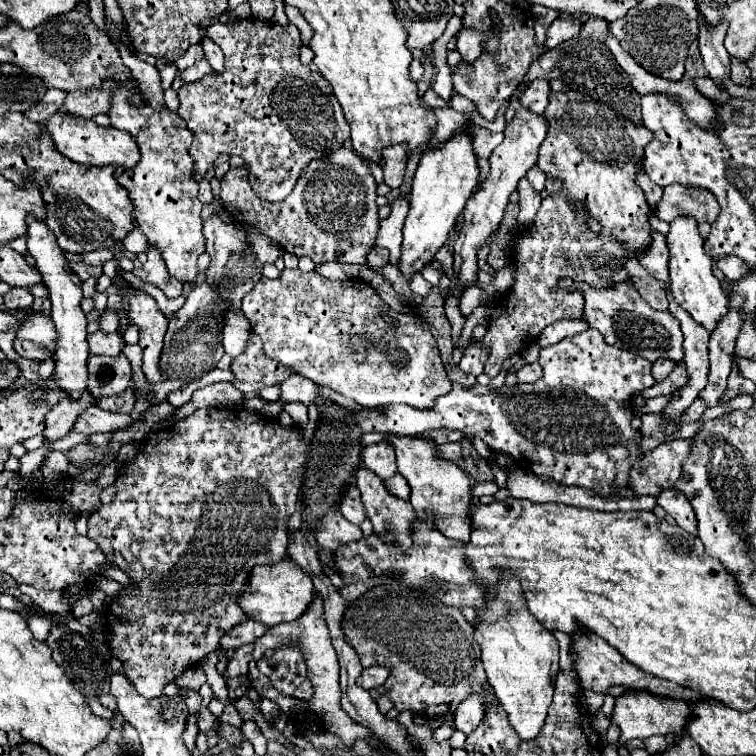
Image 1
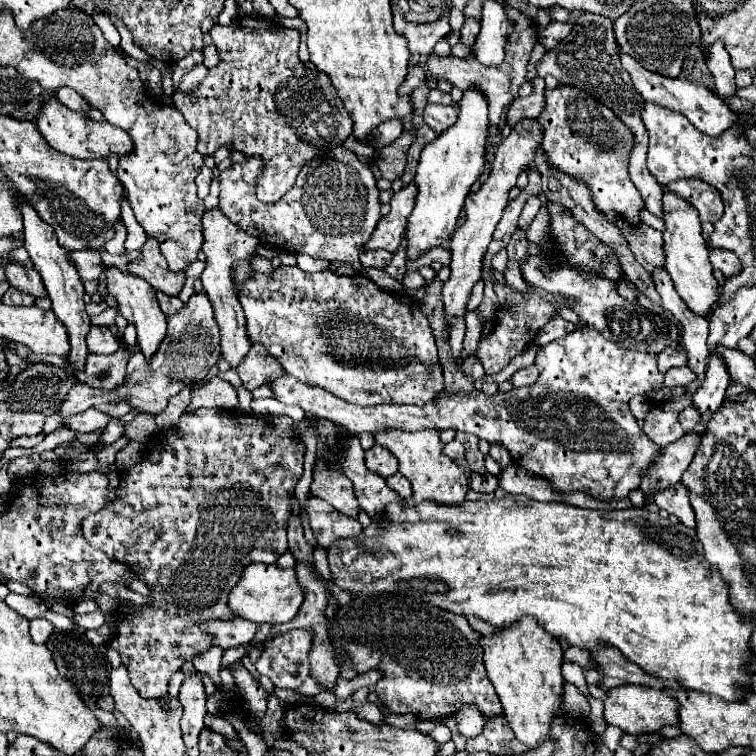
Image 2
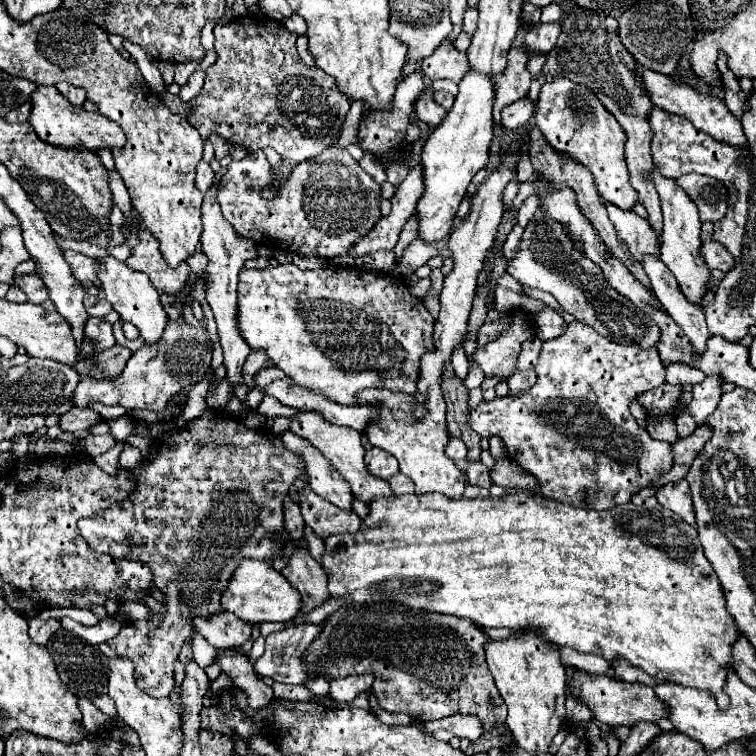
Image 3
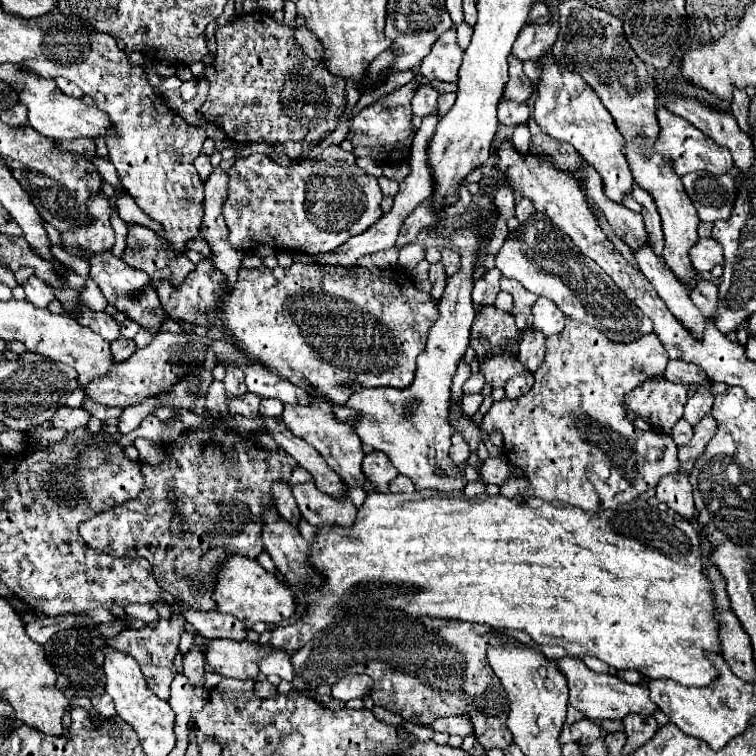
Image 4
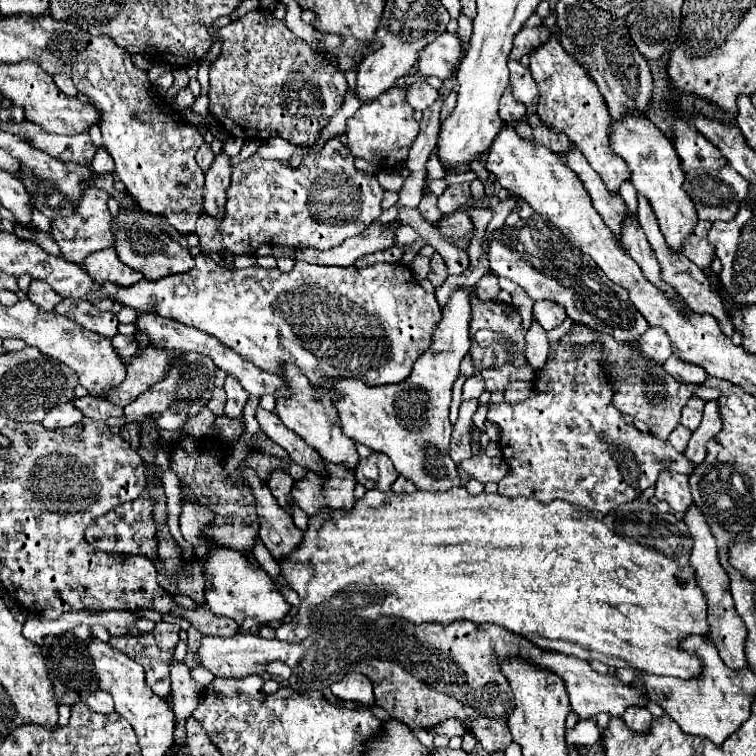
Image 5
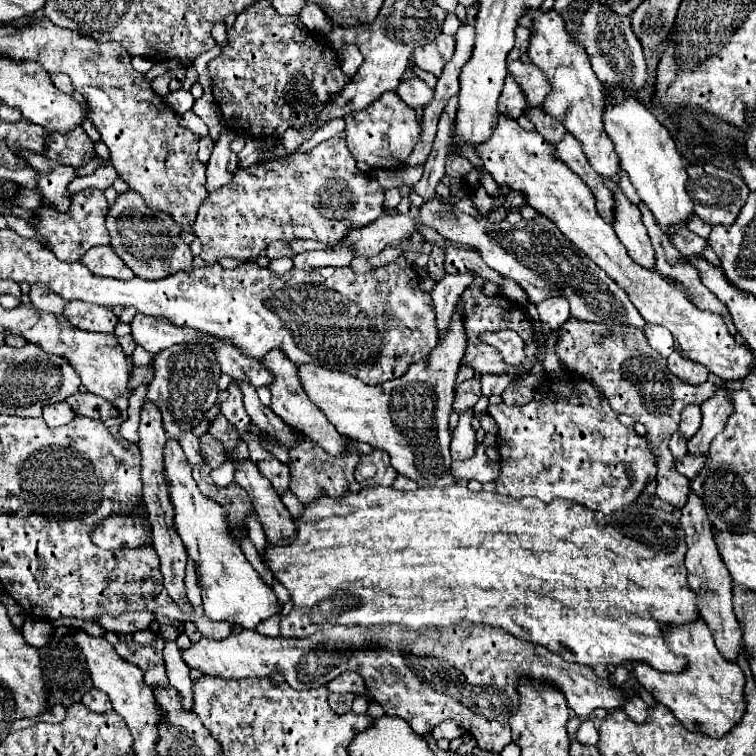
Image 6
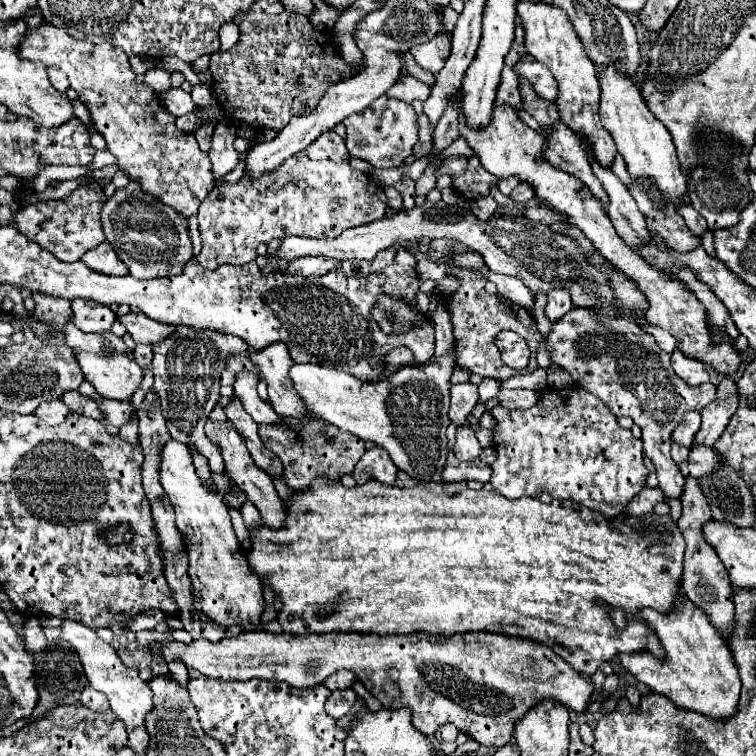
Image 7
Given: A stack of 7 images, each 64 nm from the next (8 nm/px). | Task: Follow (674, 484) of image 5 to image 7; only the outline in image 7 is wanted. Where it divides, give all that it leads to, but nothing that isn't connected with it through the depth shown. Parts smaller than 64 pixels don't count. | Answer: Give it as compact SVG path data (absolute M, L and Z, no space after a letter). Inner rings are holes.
M572 308L556 320L546 336L546 350L552 364L564 368L578 388L598 396L616 418L628 416L642 428L644 452L654 462L658 486L666 498L680 498L684 476L670 456L670 434L686 412L702 412L716 400L716 386L712 382L696 388L684 384L670 366L670 354L660 350L652 334L628 318L598 316L594 308Z

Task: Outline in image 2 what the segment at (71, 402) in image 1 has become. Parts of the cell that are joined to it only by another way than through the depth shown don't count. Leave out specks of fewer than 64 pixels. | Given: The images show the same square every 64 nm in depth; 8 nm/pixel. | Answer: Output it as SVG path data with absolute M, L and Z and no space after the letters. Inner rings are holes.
M202 292L198 296L192 296L178 314L168 318L168 334L162 340L156 354L150 358L150 362L144 362L142 352L132 354L126 368L126 380L122 386L114 390L102 390L102 388L92 388L84 382L76 382L76 386L68 392L66 400L58 408L62 414L62 422L70 414L84 412L104 402L120 402L120 400L128 402L130 408L136 408L140 412L160 414L168 406L170 396L178 394L182 388L200 382L208 374L208 368L218 362L218 358L220 358L220 334L216 320L212 316L212 306L206 294Z

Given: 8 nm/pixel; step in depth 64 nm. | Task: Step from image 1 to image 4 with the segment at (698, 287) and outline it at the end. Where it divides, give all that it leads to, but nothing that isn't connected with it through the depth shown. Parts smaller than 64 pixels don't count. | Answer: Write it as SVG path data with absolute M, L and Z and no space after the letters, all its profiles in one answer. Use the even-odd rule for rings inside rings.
M636 136L632 142L626 142L624 144L624 150L626 150L626 160L628 160L630 170L632 170L632 176L634 176L634 184L638 184L640 188L644 188L654 198L654 204L658 206L658 214L662 218L664 240L666 240L666 246L664 246L664 260L666 260L666 264L670 266L670 270L682 282L694 284L696 270L692 268L692 262L688 258L688 250L698 240L696 228L700 224L700 218L696 216L696 208L694 208L692 200L684 192L684 186L682 186L680 176L672 168L672 160L668 160L662 154L656 154L654 142L644 140L644 136ZM646 150L652 150L654 156L650 156L650 158L644 156Z

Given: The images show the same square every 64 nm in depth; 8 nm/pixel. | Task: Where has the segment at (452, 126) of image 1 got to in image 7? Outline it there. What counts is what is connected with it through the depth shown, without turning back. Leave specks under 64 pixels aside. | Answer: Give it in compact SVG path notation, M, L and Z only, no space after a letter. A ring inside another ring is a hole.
M406 74L406 76L400 76L392 88L388 88L386 96L396 98L396 100L404 100L404 102L412 102L412 100L424 102L430 96L430 86Z

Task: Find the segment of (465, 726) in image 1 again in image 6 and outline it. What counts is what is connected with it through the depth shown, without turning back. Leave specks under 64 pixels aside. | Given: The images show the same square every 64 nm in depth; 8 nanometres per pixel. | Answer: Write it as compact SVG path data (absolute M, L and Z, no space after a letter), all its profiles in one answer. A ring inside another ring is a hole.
M448 720L448 722L442 722L442 724L438 724L438 726L434 728L432 736L434 736L436 740L438 740L438 738L446 738L446 740L454 740L454 738L462 736L462 728L460 728L458 724L452 724L452 720Z

